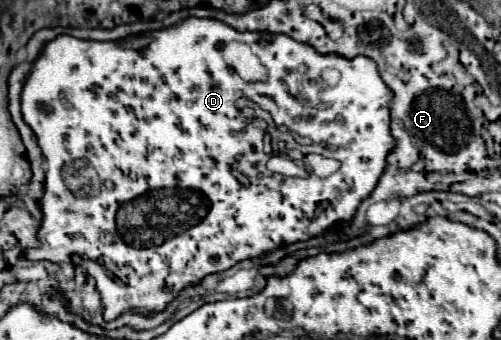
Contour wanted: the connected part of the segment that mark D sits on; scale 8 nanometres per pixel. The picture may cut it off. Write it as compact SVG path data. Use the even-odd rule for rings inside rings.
M187 17L181 23L171 25L167 29L151 31L149 47L139 49L139 51L127 49L119 41L87 41L87 39L71 37L71 35L57 35L53 41L47 41L45 47L41 49L39 57L35 59L35 63L31 67L31 73L25 79L23 93L21 93L23 121L33 129L33 133L37 137L37 145L41 147L41 153L45 157L45 167L47 167L47 171L45 171L45 193L41 197L43 219L41 219L41 227L37 231L37 239L41 245L35 249L25 249L23 257L29 261L47 259L51 263L75 263L75 265L79 265L87 277L95 279L95 289L99 291L99 297L103 303L103 319L105 321L115 321L119 315L123 315L127 311L143 313L143 315L155 315L159 311L165 311L167 305L185 287L201 283L209 273L227 271L233 265L237 265L239 261L259 259L259 257L265 257L267 253L279 249L281 245L307 241L307 237L319 237L333 227L347 225L355 217L361 201L367 199L373 193L373 189L379 185L379 179L387 169L387 155L395 149L395 137L391 135L391 99L393 99L393 91L381 79L377 65L371 57L357 55L353 59L347 59L347 57L337 55L337 53L319 53L313 45L299 43L289 35L273 35L267 31L241 31L239 33L237 29L225 25L223 21L217 21L217 19ZM231 41L251 45L255 49L255 55L269 69L269 81L265 85L257 87L257 96L243 94L249 81L241 79L237 75L237 71L233 67L229 67L223 59L223 47ZM331 71L339 73L337 81L327 81L325 75ZM241 97L247 97L251 102L259 105L261 109L271 113L275 123L293 129L297 135L309 137L315 143L327 143L323 149L317 149L315 153L339 159L341 161L339 171L325 177L325 179L317 177L317 175L311 175L307 179L291 179L291 177L283 177L279 173L271 173L267 169L267 165L245 167L245 152L248 150L261 151L263 155L257 159L257 163L267 163L267 155L263 151L263 133L265 133L267 125L261 125L261 123L257 123L257 119L255 121L251 119L251 111L253 111L251 107L239 107ZM101 233L109 233L113 237L113 243L105 245L101 241Z

